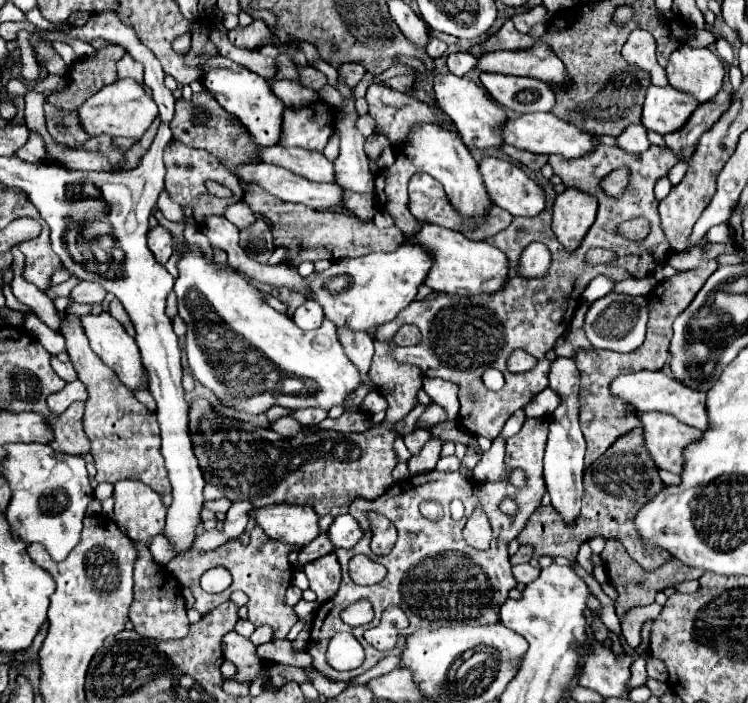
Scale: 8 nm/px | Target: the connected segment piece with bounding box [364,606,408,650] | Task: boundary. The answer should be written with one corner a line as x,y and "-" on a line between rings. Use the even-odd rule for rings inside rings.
388,606
382,614
382,620
376,628
364,632
364,638
376,650
392,650
398,640
398,632
408,628
408,618
398,606

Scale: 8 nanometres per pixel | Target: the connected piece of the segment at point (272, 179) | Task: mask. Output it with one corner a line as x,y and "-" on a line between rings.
252,164
252,166
240,166
238,168
238,176
244,182
256,182
260,184
266,192
274,194
276,198
284,200
284,202
300,202
308,208
314,210
334,210
334,208
344,208
344,190
338,184
316,184
308,178
302,178
286,168
274,166
274,164

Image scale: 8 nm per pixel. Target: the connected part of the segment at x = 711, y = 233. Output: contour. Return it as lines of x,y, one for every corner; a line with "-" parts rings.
724,222
718,224
708,230
706,237
710,242
732,242
732,228
730,228
730,222

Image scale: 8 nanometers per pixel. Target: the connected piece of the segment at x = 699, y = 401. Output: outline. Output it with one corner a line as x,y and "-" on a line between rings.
636,372
636,374
626,374
626,376
618,376
612,386
610,386
612,394
624,398
626,402
632,402
632,406
636,406
636,410
640,412
664,412
664,414
672,414
674,418
678,418
680,422
694,426
698,430
708,430
710,422
708,422
708,414
706,414
706,394
694,388
688,388
684,384
680,384
678,380
666,376
664,372

